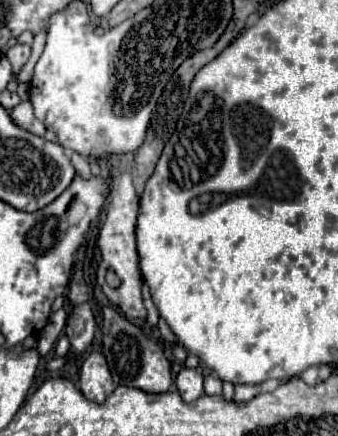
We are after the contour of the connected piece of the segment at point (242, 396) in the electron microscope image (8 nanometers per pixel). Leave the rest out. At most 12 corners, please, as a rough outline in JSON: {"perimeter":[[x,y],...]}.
{"perimeter":[[237,384],[233,400],[247,402],[261,392],[261,386]]}

